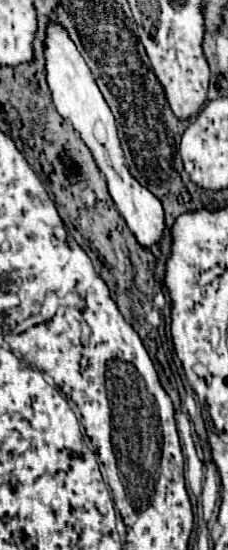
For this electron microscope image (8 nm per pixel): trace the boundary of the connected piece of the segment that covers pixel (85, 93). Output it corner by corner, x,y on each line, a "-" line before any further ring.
51,22
45,28
45,74
47,74
47,84
49,84
49,90
53,94
53,102
57,106
57,112
67,122
71,122
75,126
75,130
81,134
83,142
89,146
101,172
107,178
109,192
117,204
117,210
125,218
125,222
127,222
129,230
135,234
137,242
145,250
151,252
151,248
157,246
163,238
163,230
165,230
163,206
149,190
145,190
145,186
141,186
129,174
129,168
123,164
123,154
121,154
117,128
115,128
115,118
113,118
107,102
101,98
101,92
99,92
83,56
75,48
67,30
57,22

